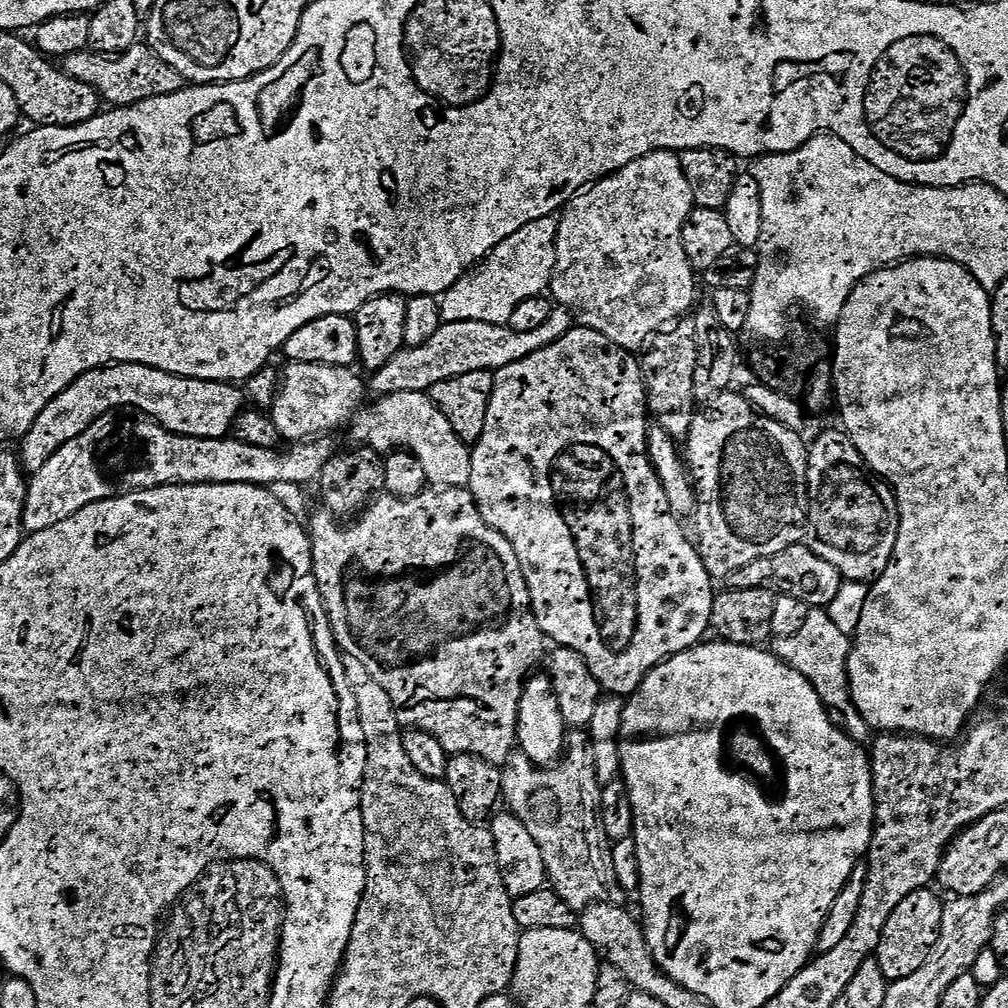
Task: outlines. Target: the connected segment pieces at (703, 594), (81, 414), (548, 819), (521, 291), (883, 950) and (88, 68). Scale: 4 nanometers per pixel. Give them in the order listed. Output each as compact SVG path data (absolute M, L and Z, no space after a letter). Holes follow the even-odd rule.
M579 326L573 327L561 340L554 342L550 346L546 346L542 350L538 350L536 354L530 354L528 358L520 362L514 362L510 366L506 366L501 372L495 373L496 385L494 386L494 394L490 398L490 410L486 414L486 430L482 430L482 438L472 448L472 473L470 474L470 491L476 500L476 509L480 512L480 517L486 522L486 526L490 526L498 534L502 534L506 538L506 542L510 542L510 546L514 550L514 554L518 558L518 562L522 566L522 574L526 578L526 586L530 590L530 602L532 603L532 613L538 622L538 626L542 630L545 641L551 642L557 648L565 648L566 650L574 650L574 654L582 654L582 658L586 662L586 666L590 666L590 674L594 674L594 678L598 678L601 689L605 693L608 692L612 696L624 696L623 698L631 698L638 689L640 684L646 677L652 673L654 669L672 656L677 656L683 652L688 652L692 648L697 647L705 639L704 635L709 635L712 627L712 607L716 601L714 591L712 592L712 584L714 578L706 570L706 566L702 562L700 553L693 541L686 533L680 529L681 521L670 510L670 502L666 498L666 490L662 490L662 482L658 478L658 474L654 470L654 466L648 457L648 433L650 431L650 417L648 415L648 391L644 388L644 375L640 369L640 360L633 353L628 352L625 348L614 346L614 342L610 342L610 338L606 338L602 334L598 334L589 328ZM580 552L604 552L601 556L583 556Z
M137 364L101 368L98 372L85 374L81 380L68 387L58 399L50 402L50 406L46 406L46 410L42 410L38 422L34 422L34 426L22 441L24 449L18 452L18 459L25 473L40 472L42 466L46 466L46 462L50 462L50 458L54 458L54 454L58 454L58 450L62 450L67 444L74 442L82 434L86 434L86 430L95 420L113 410L142 412L157 424L162 425L167 432L173 432L186 438L226 440L233 435L236 420L240 417L240 413L245 411L245 408L245 393L234 384L187 380L170 374L162 374L153 368L143 368Z
M569 731L566 756L562 766L539 768L522 754L512 755L502 768L503 803L506 808L508 804L507 811L516 816L526 830L530 830L534 842L538 842L542 862L546 862L548 884L556 891L558 898L566 902L566 906L579 914L590 906L609 901L623 905L624 888L616 884L612 860L604 853L605 841L598 819L602 791L598 774L587 763L576 768L572 761L594 760L594 746L587 731Z
M556 216L538 218L530 226L522 226L518 234L510 234L475 270L456 284L456 320L506 322L522 302L544 296L552 286L552 271L556 265L556 239L560 222Z
M925 890L910 894L910 898L906 898L906 902L902 902L894 914L890 914L874 957L876 965L889 982L910 978L910 974L926 966L926 958L930 958L932 947L938 942L944 906L943 899L939 900L932 890Z
M137 46L123 52L120 56L99 56L93 52L79 52L63 61L62 71L74 82L82 82L82 86L90 86L100 95L101 101L113 109L133 108L142 102L150 102L154 98L166 98L184 91L186 81L178 70L170 70L158 54L154 54L147 46Z

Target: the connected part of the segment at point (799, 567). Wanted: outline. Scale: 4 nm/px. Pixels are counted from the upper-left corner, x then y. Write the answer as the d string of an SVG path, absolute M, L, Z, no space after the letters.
M803 543L782 550L782 554L774 554L770 558L758 558L758 562L750 562L750 566L742 566L742 570L734 570L726 581L728 588L734 590L766 590L777 596L798 598L810 610L826 610L837 597L842 585L842 577L830 562L822 562L818 554L814 554Z

